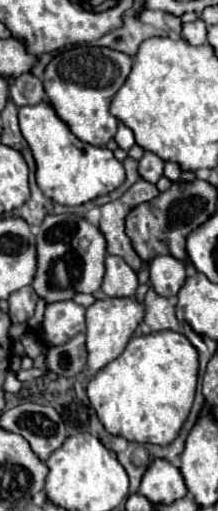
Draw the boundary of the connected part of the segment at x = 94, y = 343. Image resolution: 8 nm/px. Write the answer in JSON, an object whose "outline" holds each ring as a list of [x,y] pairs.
{"outline":[[[106,298],[106,300],[96,300],[88,310],[86,310],[86,346],[88,346],[88,368],[92,372],[100,370],[114,358],[118,358],[128,340],[132,338],[134,330],[138,324],[144,320],[146,308],[142,302],[136,298]]]}

